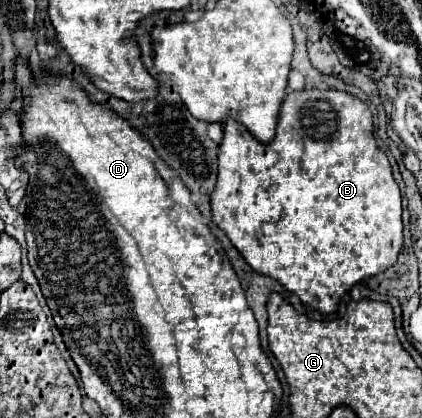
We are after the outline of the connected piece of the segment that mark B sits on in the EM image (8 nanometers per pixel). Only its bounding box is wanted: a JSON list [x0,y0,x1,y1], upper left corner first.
[210,88,402,314]

